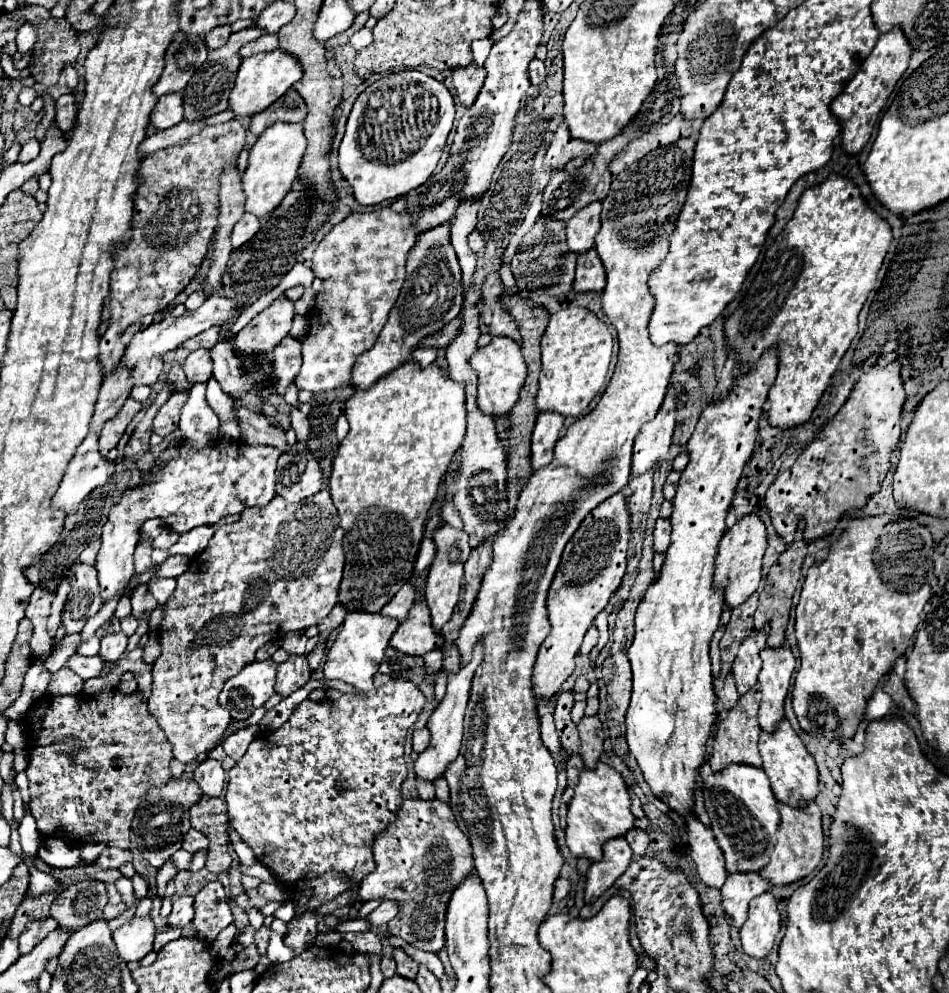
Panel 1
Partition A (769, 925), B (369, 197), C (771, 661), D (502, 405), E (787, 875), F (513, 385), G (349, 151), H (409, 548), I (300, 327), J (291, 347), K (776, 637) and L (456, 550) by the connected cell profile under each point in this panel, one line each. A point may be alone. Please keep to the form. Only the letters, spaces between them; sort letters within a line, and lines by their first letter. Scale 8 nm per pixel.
A
B G
C
D F
E
H
I
J
K
L

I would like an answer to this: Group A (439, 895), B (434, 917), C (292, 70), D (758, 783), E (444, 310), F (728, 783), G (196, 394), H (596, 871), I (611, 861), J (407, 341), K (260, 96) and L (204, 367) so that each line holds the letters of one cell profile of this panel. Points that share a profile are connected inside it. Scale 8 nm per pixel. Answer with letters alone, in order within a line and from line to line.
A B
C K
D F
E J
G
H I
L

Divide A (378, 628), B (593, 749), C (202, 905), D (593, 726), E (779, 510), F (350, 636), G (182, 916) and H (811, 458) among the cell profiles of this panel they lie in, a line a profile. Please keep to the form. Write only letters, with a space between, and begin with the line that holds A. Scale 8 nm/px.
A F
B D
C
E H
G

